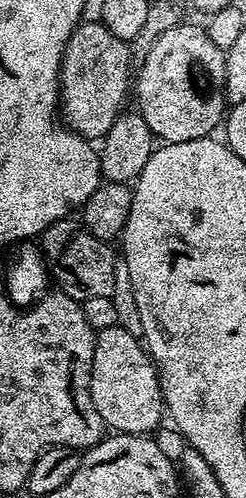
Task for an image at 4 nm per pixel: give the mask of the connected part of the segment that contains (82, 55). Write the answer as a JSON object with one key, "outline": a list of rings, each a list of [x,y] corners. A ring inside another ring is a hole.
{"outline":[[[89,20],[75,25],[73,34],[63,51],[63,64],[59,67],[59,99],[61,116],[66,127],[80,136],[95,142],[106,136],[124,107],[123,99],[129,96],[129,85],[133,80],[133,61],[128,41],[117,38],[99,20]]]}

